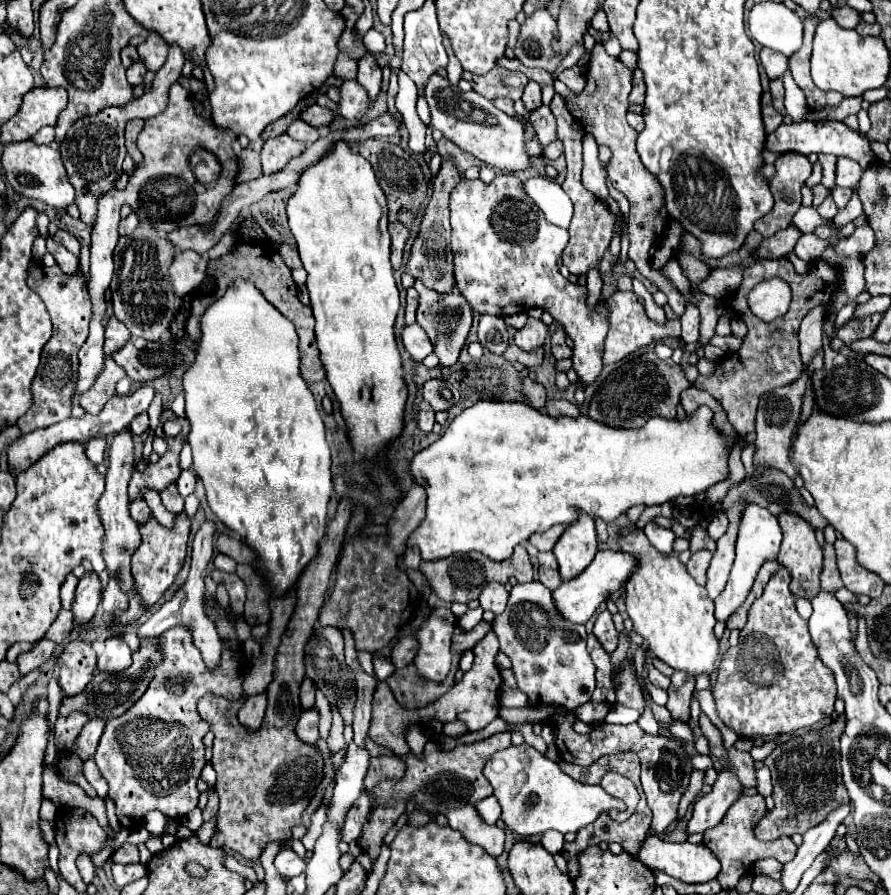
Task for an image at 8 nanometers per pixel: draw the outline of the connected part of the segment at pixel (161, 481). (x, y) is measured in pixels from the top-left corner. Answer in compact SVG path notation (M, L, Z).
M183 419L183 433L175 439L167 439L167 453L161 455L161 459L155 465L153 463L147 465L147 469L143 473L135 471L131 475L131 483L129 483L129 499L131 501L141 497L139 491L143 487L163 491L167 485L177 481L177 477L181 473L179 453L187 441L187 435L189 435L189 425L187 425L187 419Z

